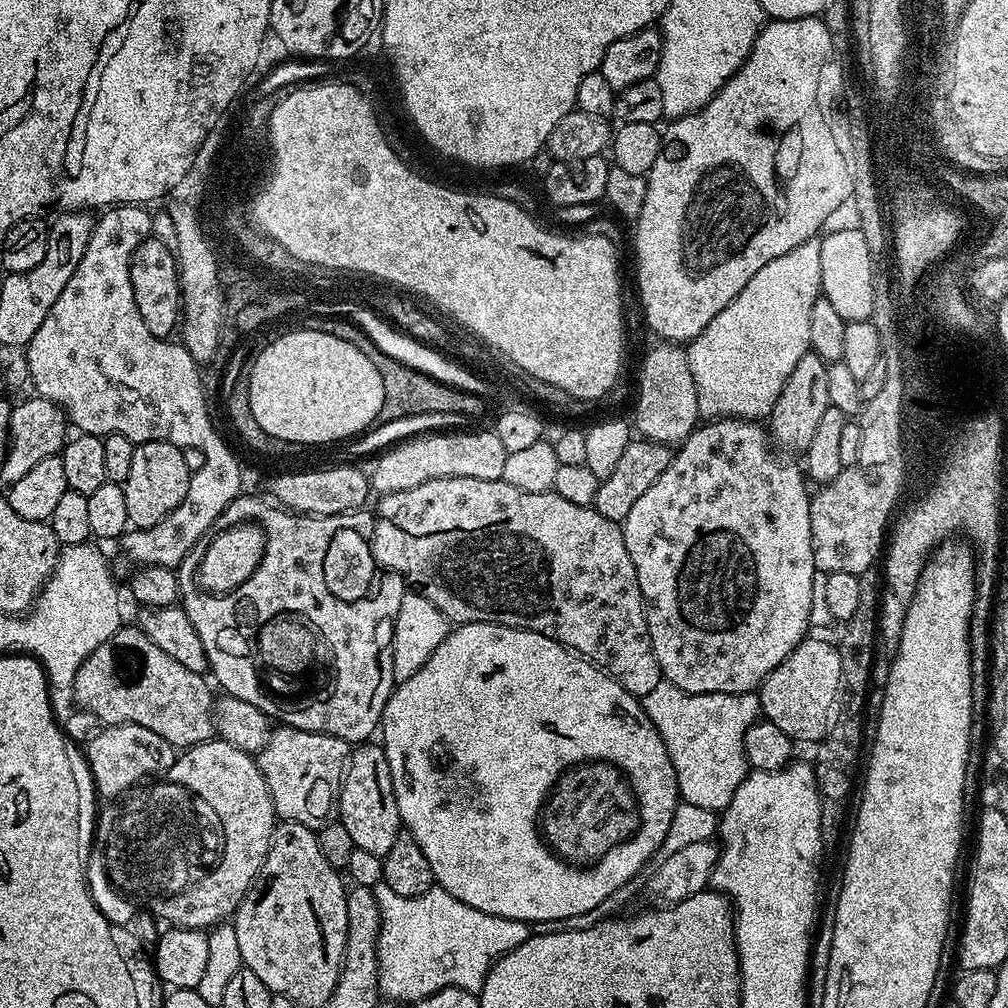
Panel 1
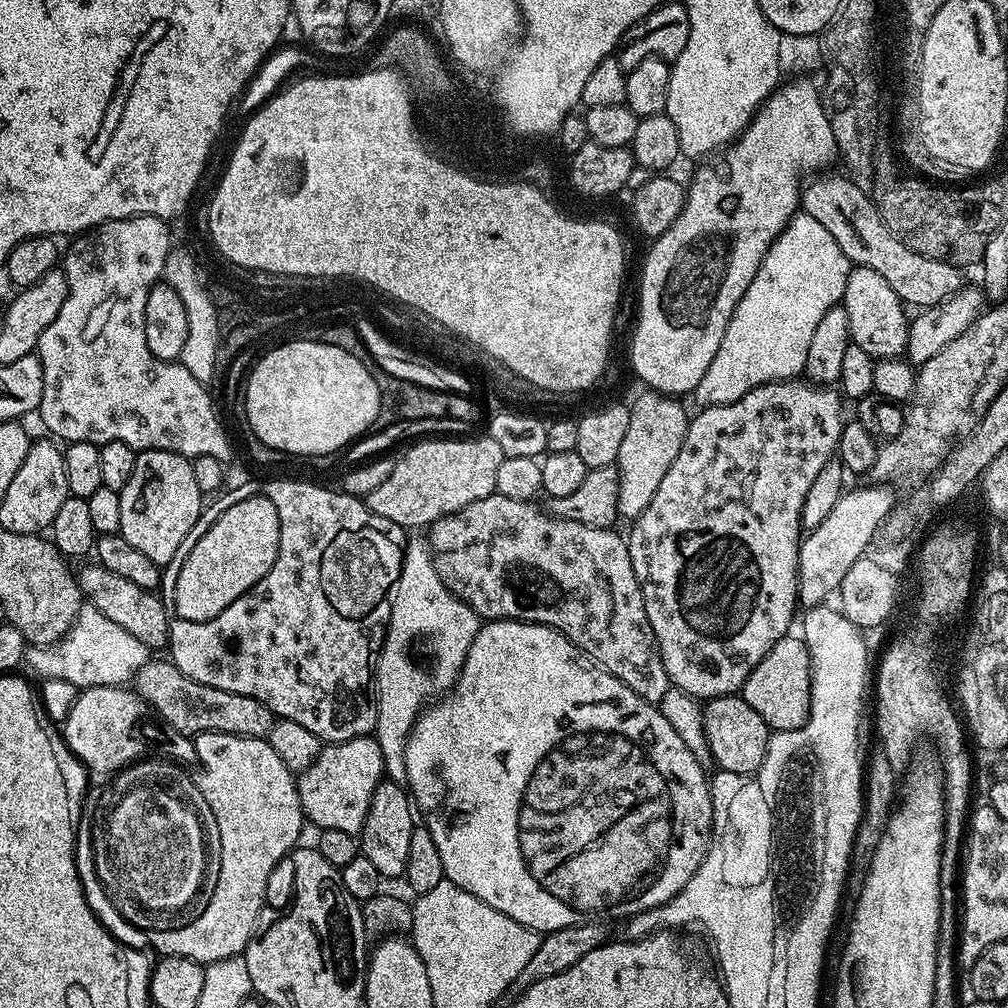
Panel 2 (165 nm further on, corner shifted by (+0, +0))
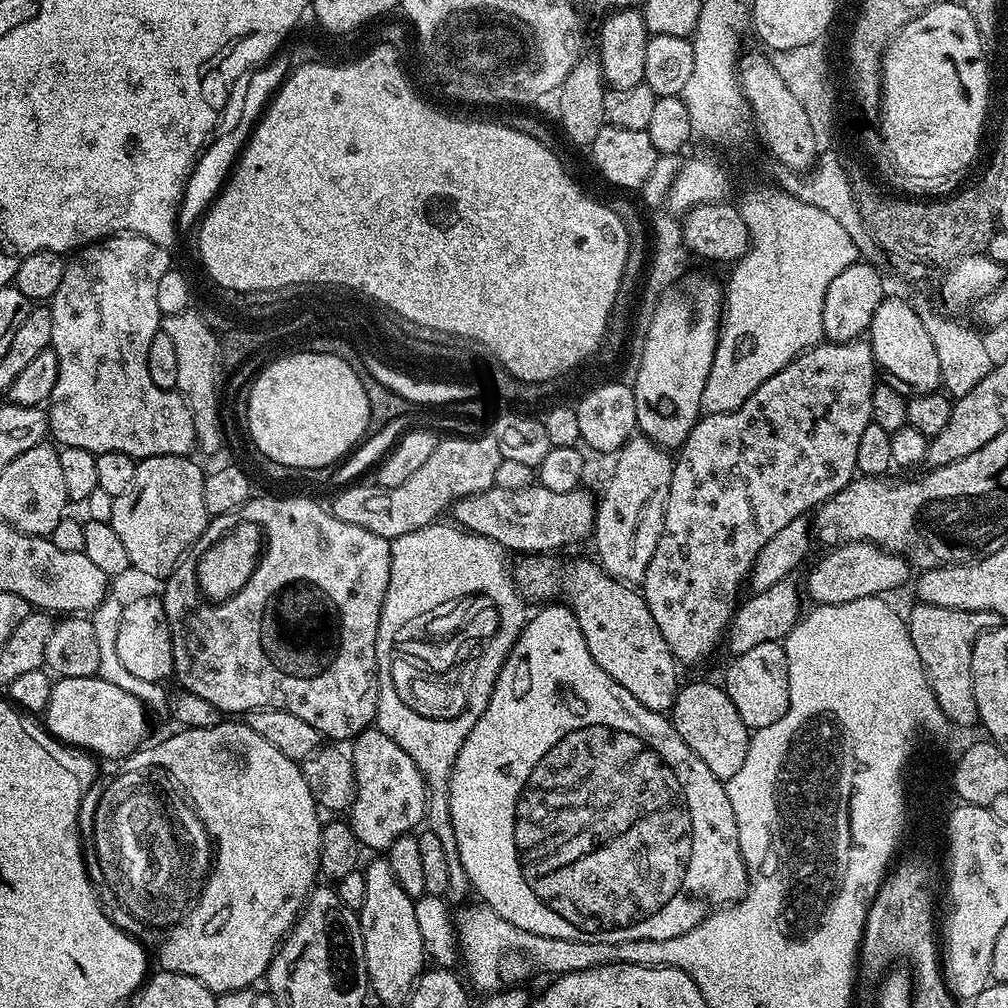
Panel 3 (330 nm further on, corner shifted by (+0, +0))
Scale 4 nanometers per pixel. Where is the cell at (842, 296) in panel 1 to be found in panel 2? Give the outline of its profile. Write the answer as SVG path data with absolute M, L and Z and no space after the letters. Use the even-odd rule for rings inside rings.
M853 267L848 273L848 281L842 289L842 307L848 315L848 334L851 343L862 346L866 354L874 358L900 358L908 347L908 325L906 305L898 294L882 278L882 274L874 274L874 270Z

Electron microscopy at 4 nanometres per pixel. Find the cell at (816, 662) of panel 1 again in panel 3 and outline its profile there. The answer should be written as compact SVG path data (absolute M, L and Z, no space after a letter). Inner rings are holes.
M781 641L761 642L759 646L753 646L746 650L746 654L735 657L731 662L733 664L724 672L722 687L749 730L770 726L788 713L790 674L786 650Z

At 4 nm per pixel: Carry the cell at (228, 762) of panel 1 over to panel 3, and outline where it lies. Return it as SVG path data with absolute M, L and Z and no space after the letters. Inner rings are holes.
M221 722L213 728L176 731L180 732L166 737L149 754L148 760L152 763L149 765L167 772L196 809L196 817L204 823L214 845L214 863L188 915L167 933L173 952L168 948L161 950L159 967L165 972L193 976L214 994L237 992L252 988L255 980L265 979L280 941L292 931L309 892L317 883L321 813L310 794L310 786L306 786L303 767L286 758L282 750L270 746L266 738L254 734L247 723Z

